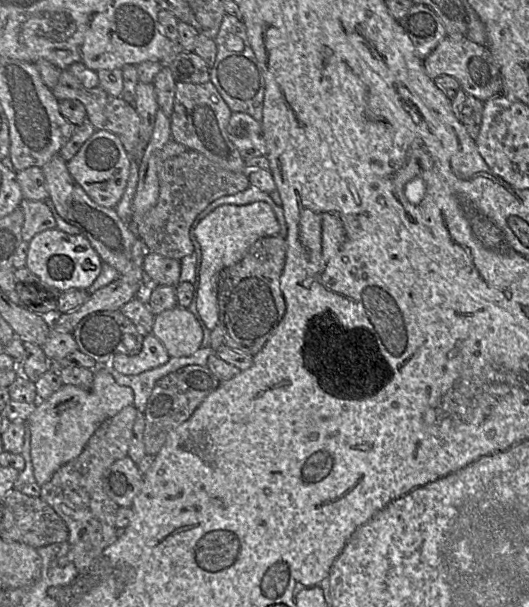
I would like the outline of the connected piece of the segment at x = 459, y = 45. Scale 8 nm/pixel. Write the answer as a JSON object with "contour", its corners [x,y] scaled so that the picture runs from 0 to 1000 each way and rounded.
{"contour":[[[843,61],[802,97],[802,112],[817,130],[837,124],[860,129],[881,155],[913,168],[951,153],[945,112],[919,72],[904,72],[887,64],[860,66]]]}

